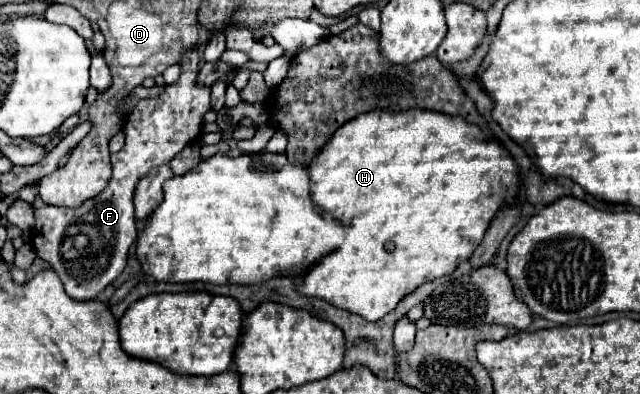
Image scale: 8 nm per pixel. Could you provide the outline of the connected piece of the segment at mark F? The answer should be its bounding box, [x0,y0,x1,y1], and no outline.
[32,49,212,301]

